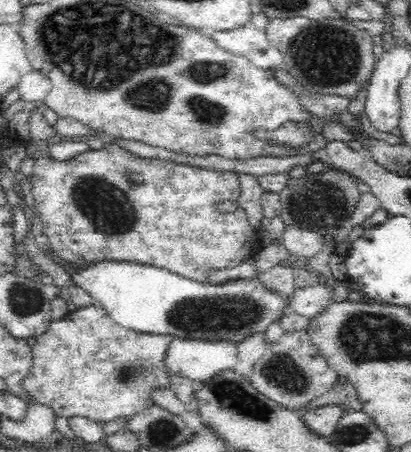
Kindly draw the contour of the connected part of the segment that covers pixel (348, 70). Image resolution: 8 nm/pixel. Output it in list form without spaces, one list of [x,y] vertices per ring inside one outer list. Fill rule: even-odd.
[[[302,16],[269,19],[265,34],[281,51],[282,68],[290,73],[296,84],[320,96],[339,96],[354,102],[369,83],[377,65],[372,52],[372,35],[338,16],[318,21]]]

